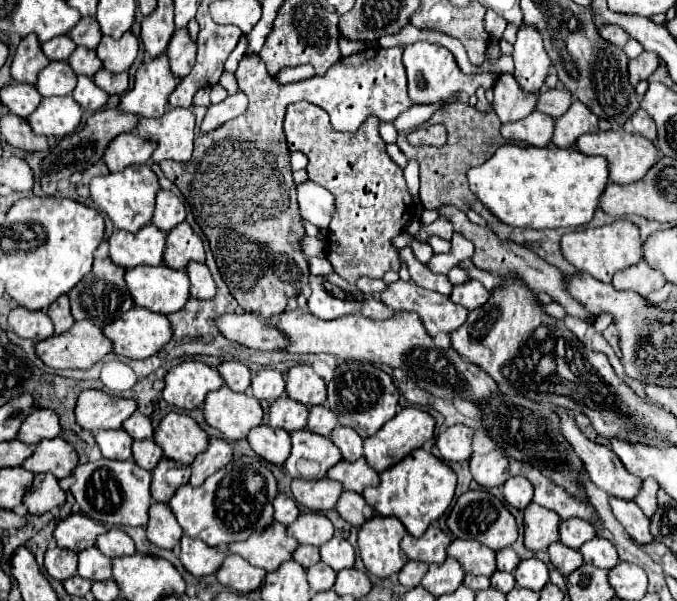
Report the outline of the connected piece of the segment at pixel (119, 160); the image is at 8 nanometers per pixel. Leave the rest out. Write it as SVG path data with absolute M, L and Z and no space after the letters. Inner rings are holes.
M135 131L123 133L109 143L109 147L103 155L103 161L107 163L111 173L123 171L125 167L129 167L133 163L147 163L151 159L155 147L157 147L157 143L153 143L151 139L139 137Z

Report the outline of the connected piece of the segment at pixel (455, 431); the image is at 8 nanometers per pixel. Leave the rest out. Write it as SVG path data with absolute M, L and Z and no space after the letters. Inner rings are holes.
M451 425L437 437L439 453L445 461L465 461L471 455L471 441L475 431L467 425Z

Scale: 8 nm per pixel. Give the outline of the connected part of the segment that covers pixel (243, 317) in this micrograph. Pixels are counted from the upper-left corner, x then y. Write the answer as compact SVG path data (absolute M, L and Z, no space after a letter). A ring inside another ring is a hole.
M253 313L223 315L217 319L217 327L227 339L251 349L275 351L285 347L285 335L281 335L281 331L273 331L269 321L259 319Z

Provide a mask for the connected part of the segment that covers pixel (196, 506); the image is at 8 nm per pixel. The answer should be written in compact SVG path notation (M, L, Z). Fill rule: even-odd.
M237 457L223 469L205 479L203 485L183 485L175 491L169 507L183 533L205 541L211 547L245 541L273 523L273 499L277 497L277 479L269 465L259 457Z

